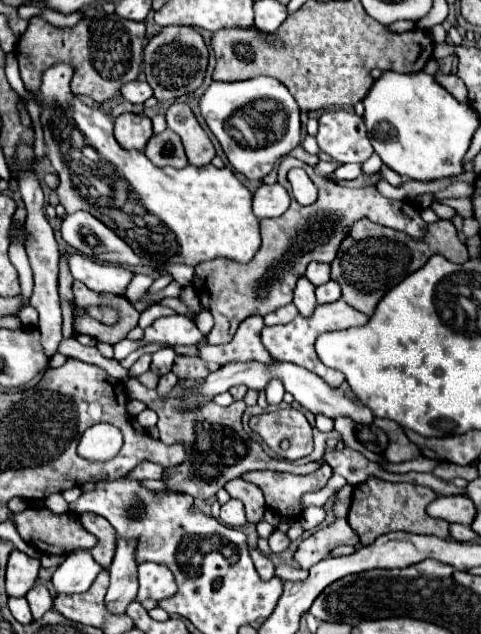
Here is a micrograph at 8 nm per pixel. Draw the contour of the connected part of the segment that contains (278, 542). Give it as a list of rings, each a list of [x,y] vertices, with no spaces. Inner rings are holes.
[[[278,529],[272,533],[272,537],[268,539],[268,543],[270,543],[272,553],[280,553],[280,551],[284,551],[284,549],[290,545],[288,537],[286,537],[282,531],[278,531]]]

